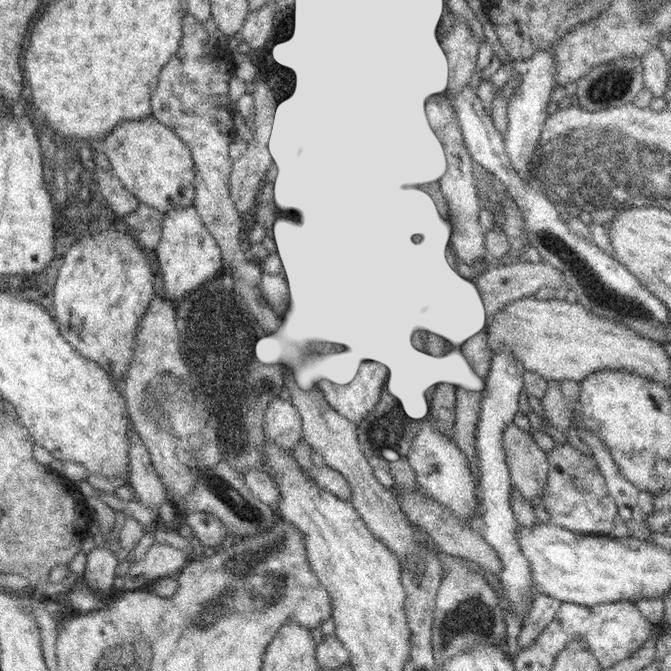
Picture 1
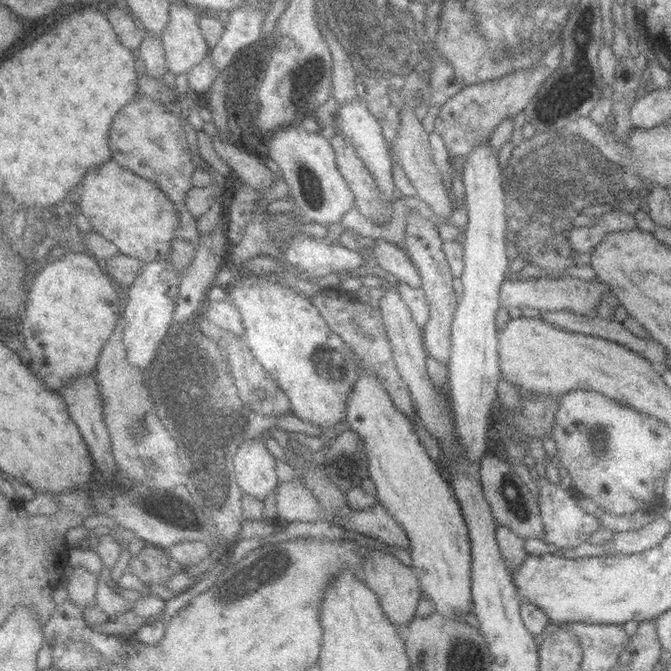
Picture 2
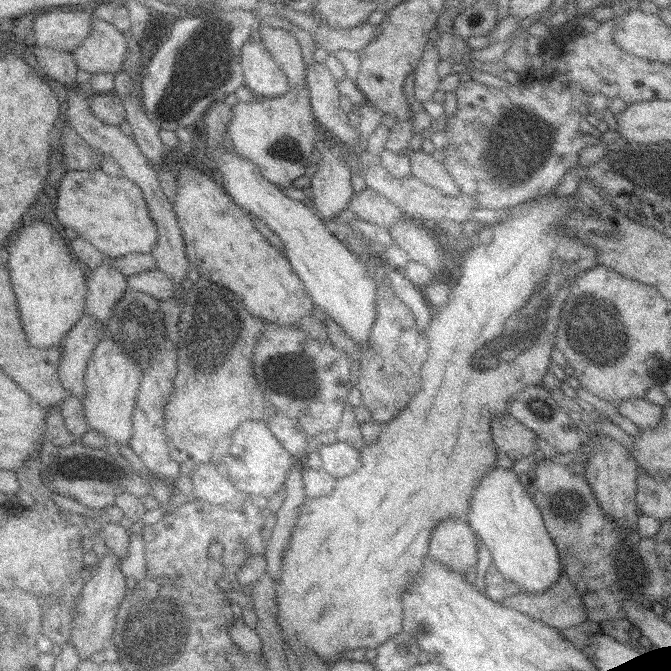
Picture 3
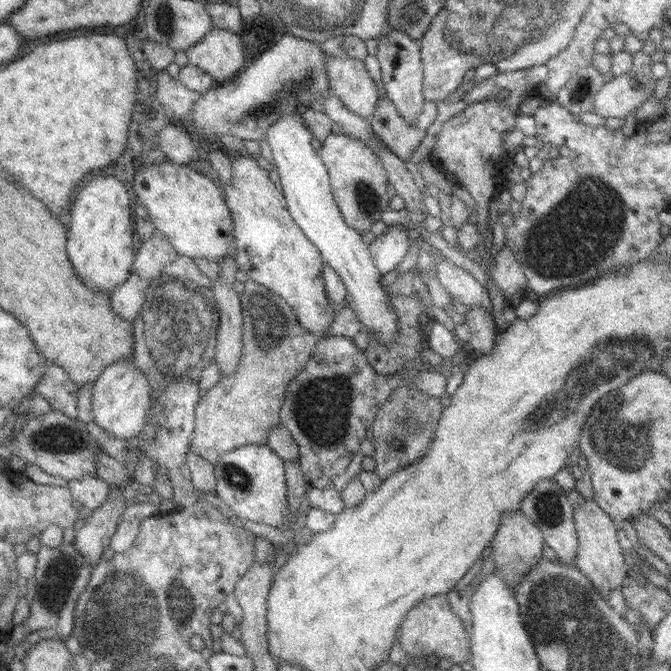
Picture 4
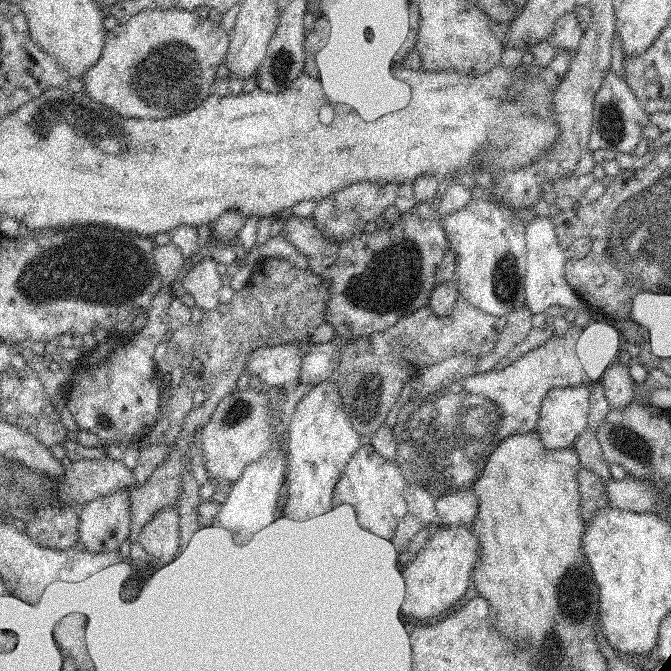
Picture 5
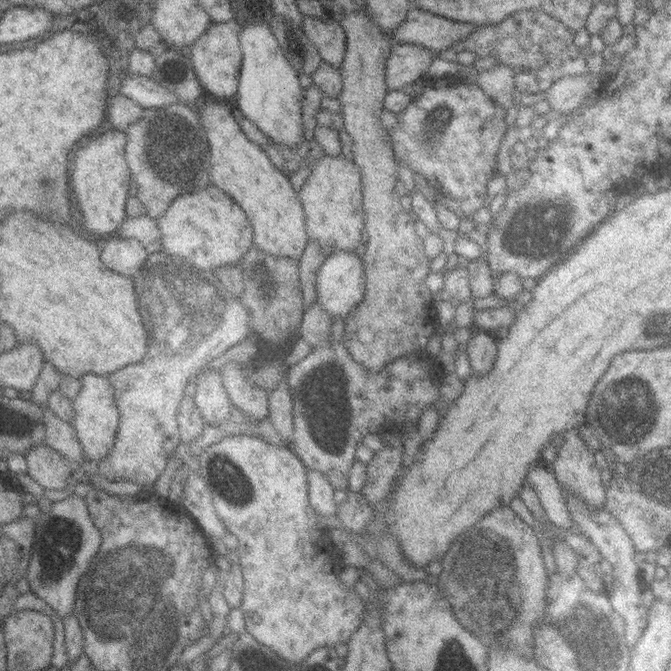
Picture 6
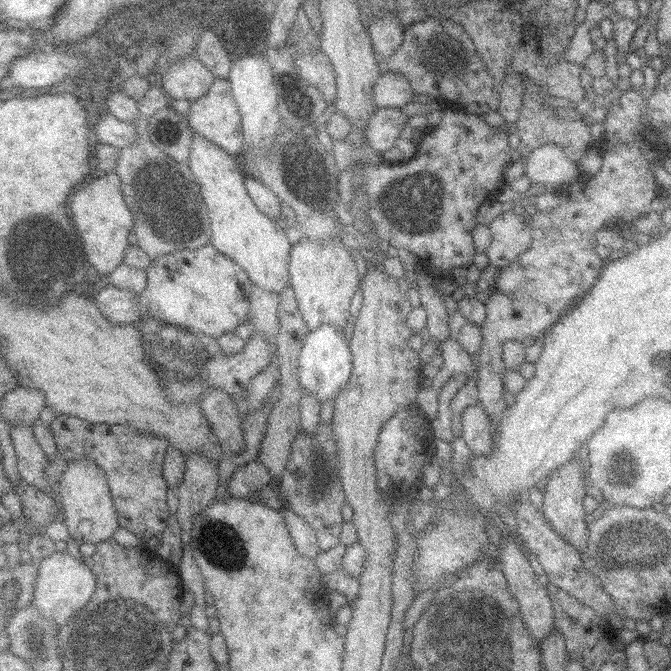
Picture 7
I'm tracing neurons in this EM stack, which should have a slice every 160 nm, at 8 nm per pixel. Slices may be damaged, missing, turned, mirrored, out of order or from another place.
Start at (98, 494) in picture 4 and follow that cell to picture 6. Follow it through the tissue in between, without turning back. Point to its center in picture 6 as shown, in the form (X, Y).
(63, 437)

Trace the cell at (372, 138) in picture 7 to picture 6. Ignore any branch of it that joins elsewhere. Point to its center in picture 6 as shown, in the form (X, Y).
(408, 63)

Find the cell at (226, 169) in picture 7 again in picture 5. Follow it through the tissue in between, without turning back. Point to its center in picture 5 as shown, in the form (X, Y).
(322, 441)

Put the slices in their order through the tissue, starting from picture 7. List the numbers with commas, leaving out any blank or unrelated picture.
7, 6, 5, 4, 3, 2, 1

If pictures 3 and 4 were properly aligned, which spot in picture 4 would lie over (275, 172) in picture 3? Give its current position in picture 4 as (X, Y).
(345, 203)

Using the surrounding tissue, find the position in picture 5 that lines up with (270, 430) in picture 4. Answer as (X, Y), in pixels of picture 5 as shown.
(446, 303)

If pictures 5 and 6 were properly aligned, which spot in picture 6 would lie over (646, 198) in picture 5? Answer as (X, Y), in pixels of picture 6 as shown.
(172, 624)

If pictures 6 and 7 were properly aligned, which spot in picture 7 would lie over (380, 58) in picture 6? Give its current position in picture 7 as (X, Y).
(376, 116)

